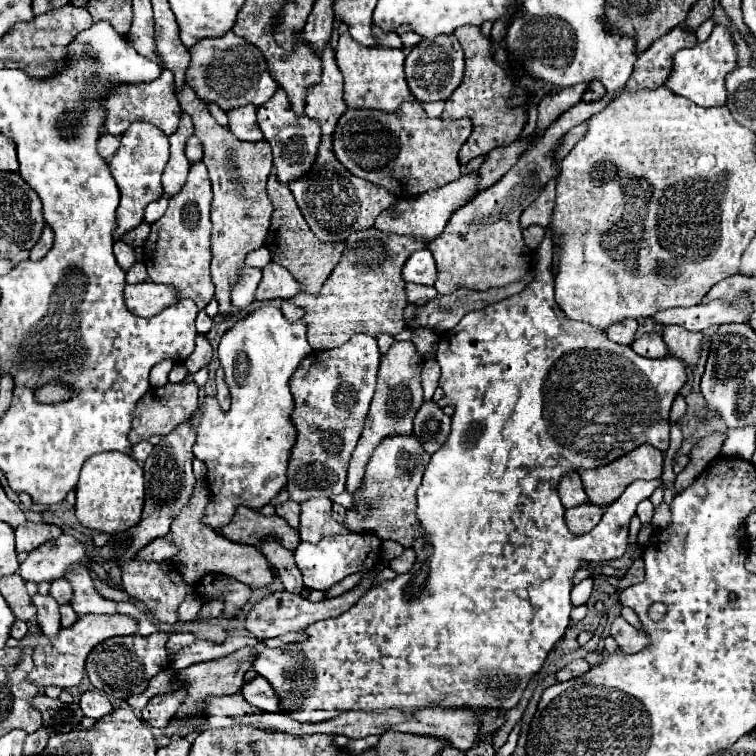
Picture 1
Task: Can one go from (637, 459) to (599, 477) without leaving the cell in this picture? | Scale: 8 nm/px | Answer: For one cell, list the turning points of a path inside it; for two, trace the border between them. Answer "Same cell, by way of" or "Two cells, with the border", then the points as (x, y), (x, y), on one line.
Same cell, by way of (639, 470), (601, 481)

